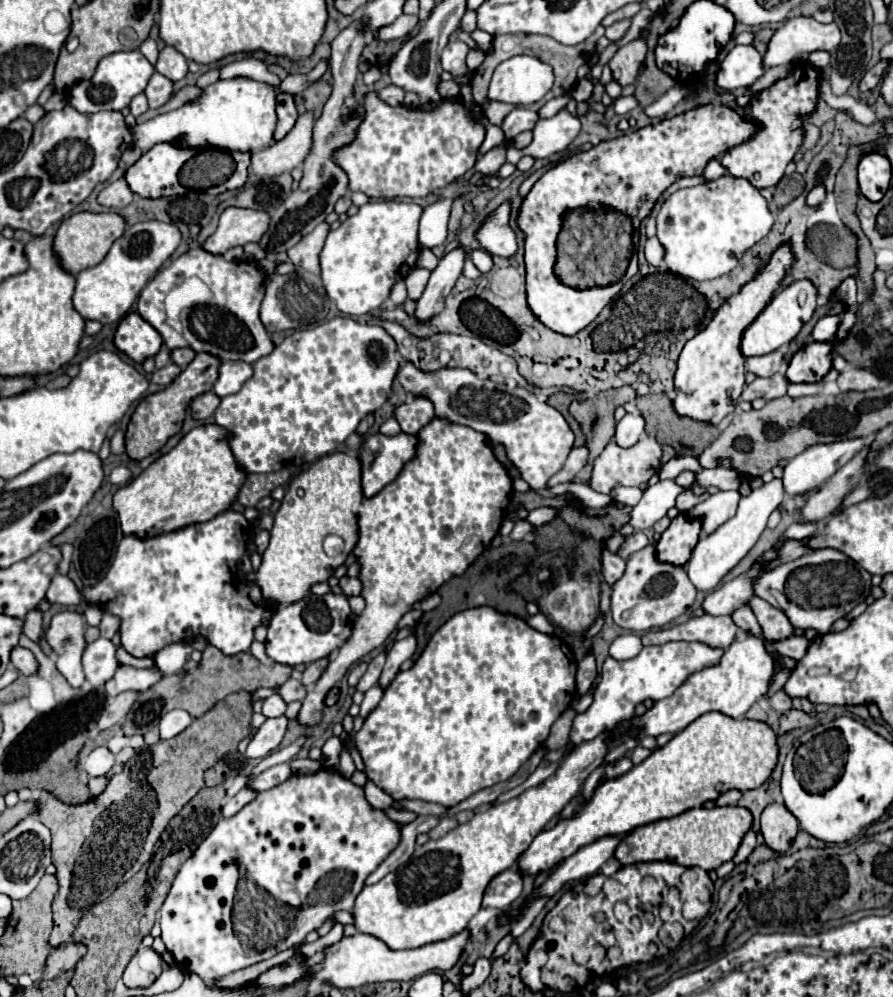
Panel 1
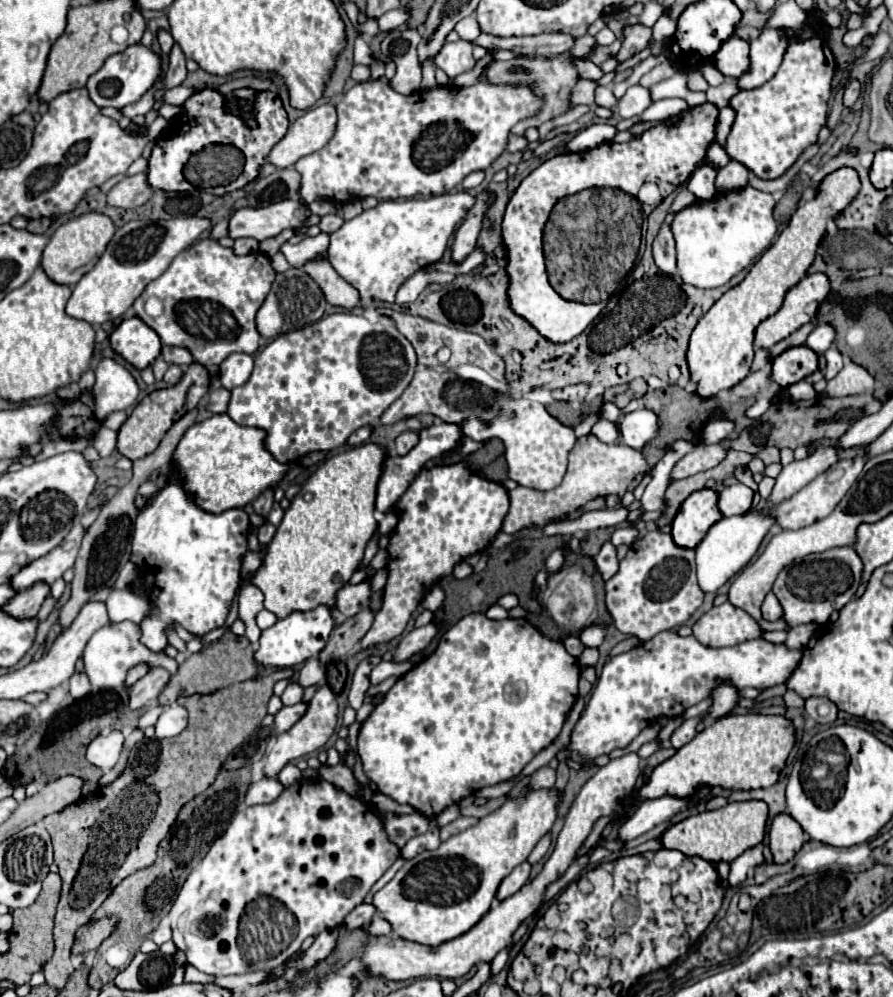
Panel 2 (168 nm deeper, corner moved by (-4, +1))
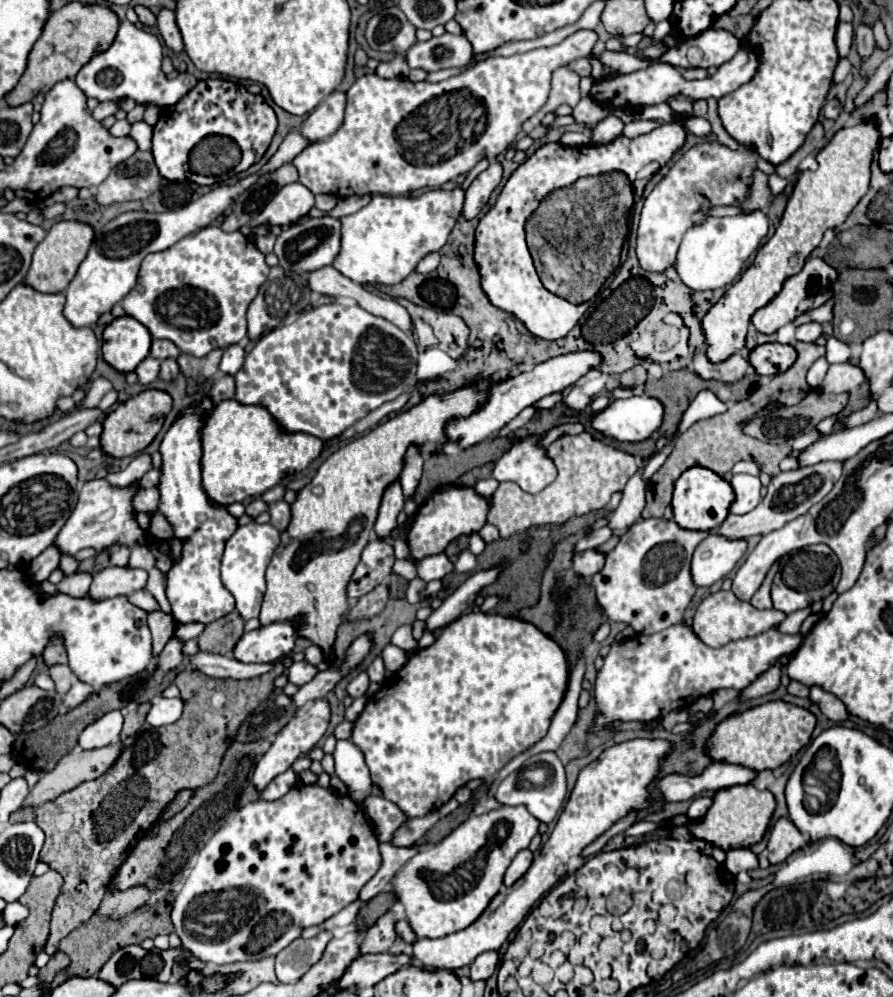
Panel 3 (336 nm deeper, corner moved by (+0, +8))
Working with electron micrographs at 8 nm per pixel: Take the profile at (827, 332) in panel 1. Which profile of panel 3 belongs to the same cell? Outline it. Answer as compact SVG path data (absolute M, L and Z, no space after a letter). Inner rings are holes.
M808 322L808 324L802 324L796 328L796 340L800 342L816 342L816 338L822 336L822 324L818 322Z

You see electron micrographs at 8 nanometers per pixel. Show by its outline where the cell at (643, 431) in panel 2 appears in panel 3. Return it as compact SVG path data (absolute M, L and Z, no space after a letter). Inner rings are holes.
M650 396L612 400L606 410L592 418L592 426L620 442L650 438L662 424L662 404Z

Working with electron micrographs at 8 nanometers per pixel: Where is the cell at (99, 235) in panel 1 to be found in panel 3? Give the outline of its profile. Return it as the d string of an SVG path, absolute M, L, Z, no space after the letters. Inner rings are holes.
M78 220L56 222L48 230L46 238L36 246L26 282L38 292L62 292L74 278L80 262L86 258L86 252L90 248L92 240L94 240L94 228L90 228L90 224L84 224Z

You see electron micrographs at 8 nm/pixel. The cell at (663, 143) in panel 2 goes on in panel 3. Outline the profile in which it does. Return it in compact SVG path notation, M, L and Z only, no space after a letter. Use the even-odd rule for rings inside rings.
M676 116L676 120L660 124L652 132L632 140L626 136L618 136L616 140L608 144L596 144L596 146L588 144L578 148L566 148L558 142L544 144L524 164L520 164L508 178L496 204L490 208L486 218L482 218L476 228L474 258L478 262L482 288L488 300L494 306L514 314L538 338L544 338L544 340L564 338L576 326L582 314L588 310L588 304L570 304L568 300L558 298L556 294L548 292L542 286L526 244L524 224L528 216L538 208L540 200L548 192L570 186L582 176L624 172L630 178L630 182L636 184L638 180L642 180L640 176L644 168L648 168L652 162L658 162L660 166L668 164L672 154L678 152L686 142L688 130L684 126L684 118L686 116Z

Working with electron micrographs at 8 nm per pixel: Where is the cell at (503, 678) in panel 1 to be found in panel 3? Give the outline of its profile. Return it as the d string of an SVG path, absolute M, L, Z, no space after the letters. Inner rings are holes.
M482 612L462 614L458 620L454 620L452 624L448 624L442 630L442 634L436 638L436 642L432 646L428 646L424 650L418 650L398 672L394 672L394 676L390 680L386 680L382 684L382 688L376 692L376 696L372 696L368 700L364 712L354 722L352 742L364 752L366 766L370 770L372 782L382 788L384 798L398 804L408 818L424 816L432 810L438 810L442 804L446 804L454 796L454 792L458 788L462 788L466 782L470 782L474 778L486 778L486 776L496 774L514 756L530 750L536 742L540 742L546 736L546 732L550 728L550 722L552 722L556 710L562 704L564 692L568 688L568 674L570 674L570 668L568 668L564 650L550 636L546 636L542 630L538 630L534 624L524 622L520 618L498 616L498 614L482 614Z

